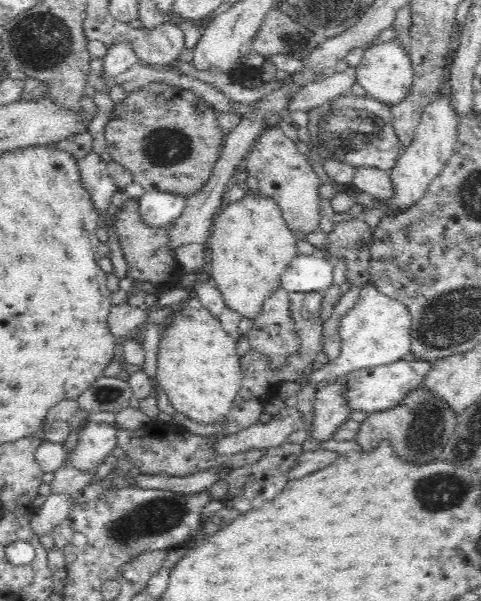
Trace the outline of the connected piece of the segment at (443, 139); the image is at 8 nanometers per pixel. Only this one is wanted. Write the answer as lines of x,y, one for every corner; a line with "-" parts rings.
449,82
440,88
440,95
435,101
427,105
423,116
420,117
420,124
415,132
414,140
403,148
401,156
397,159
395,166
390,168
388,175
393,185
393,192
390,197
378,200
383,206
381,219
387,216
397,216
417,204
427,194
429,186
447,164
454,151
458,138
459,116
453,105
451,105
451,88

